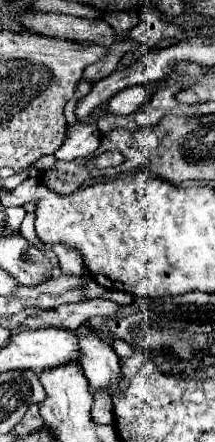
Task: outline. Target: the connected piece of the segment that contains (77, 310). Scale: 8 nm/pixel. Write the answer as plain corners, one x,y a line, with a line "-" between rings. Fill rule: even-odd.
89,299
89,301
79,301
79,303
69,303
69,305
61,305
57,309
51,311
43,311
37,315
31,315
25,319
25,323
21,327
27,329
41,329
41,327
59,327
59,329
67,329
71,333
77,331
77,327
95,317
107,317
117,313
121,307
115,305
113,301
107,299

